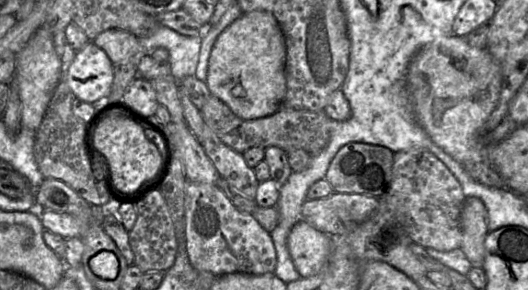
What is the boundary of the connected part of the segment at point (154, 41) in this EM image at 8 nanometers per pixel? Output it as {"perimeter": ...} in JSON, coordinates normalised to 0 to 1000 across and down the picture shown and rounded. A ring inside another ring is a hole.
{"perimeter":[[[301,86],[284,124],[265,128],[263,145],[269,183],[275,179],[280,190],[297,166],[318,172],[318,221],[324,234],[324,262],[331,276],[369,259],[383,124],[350,124],[314,90]]]}

